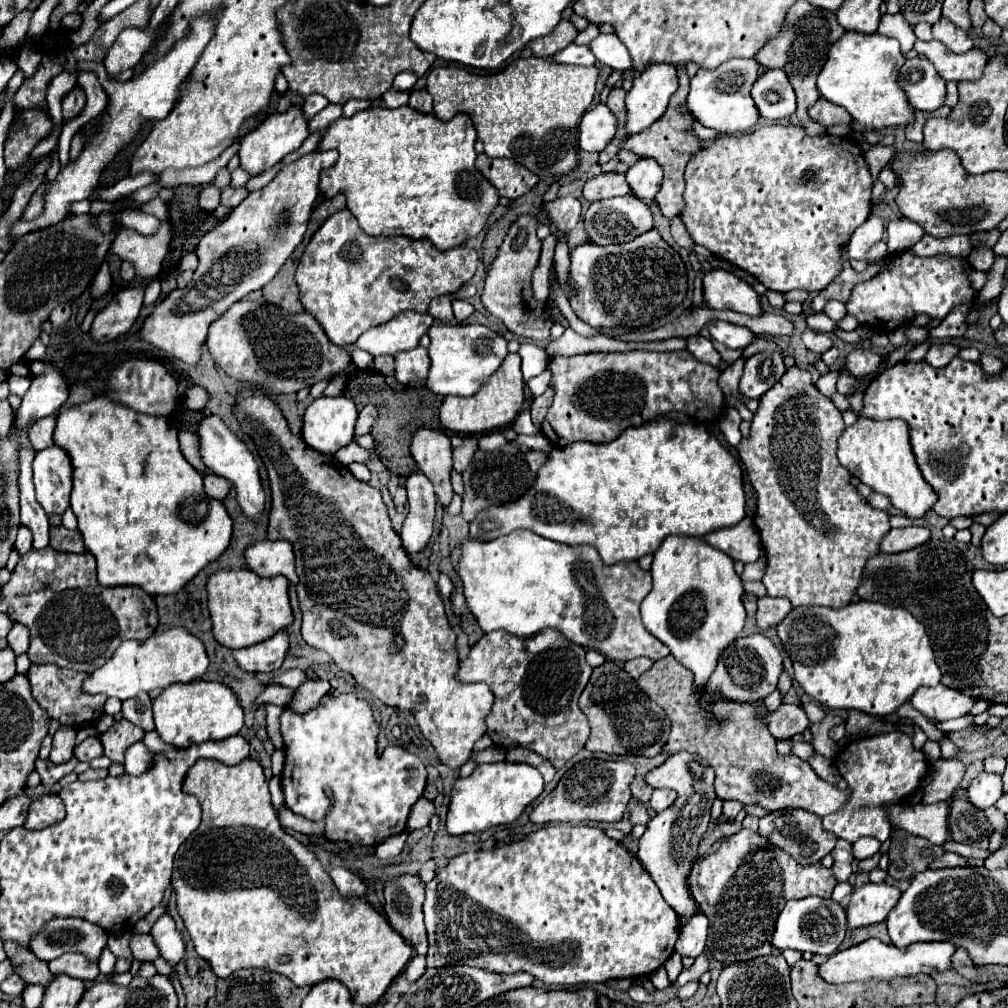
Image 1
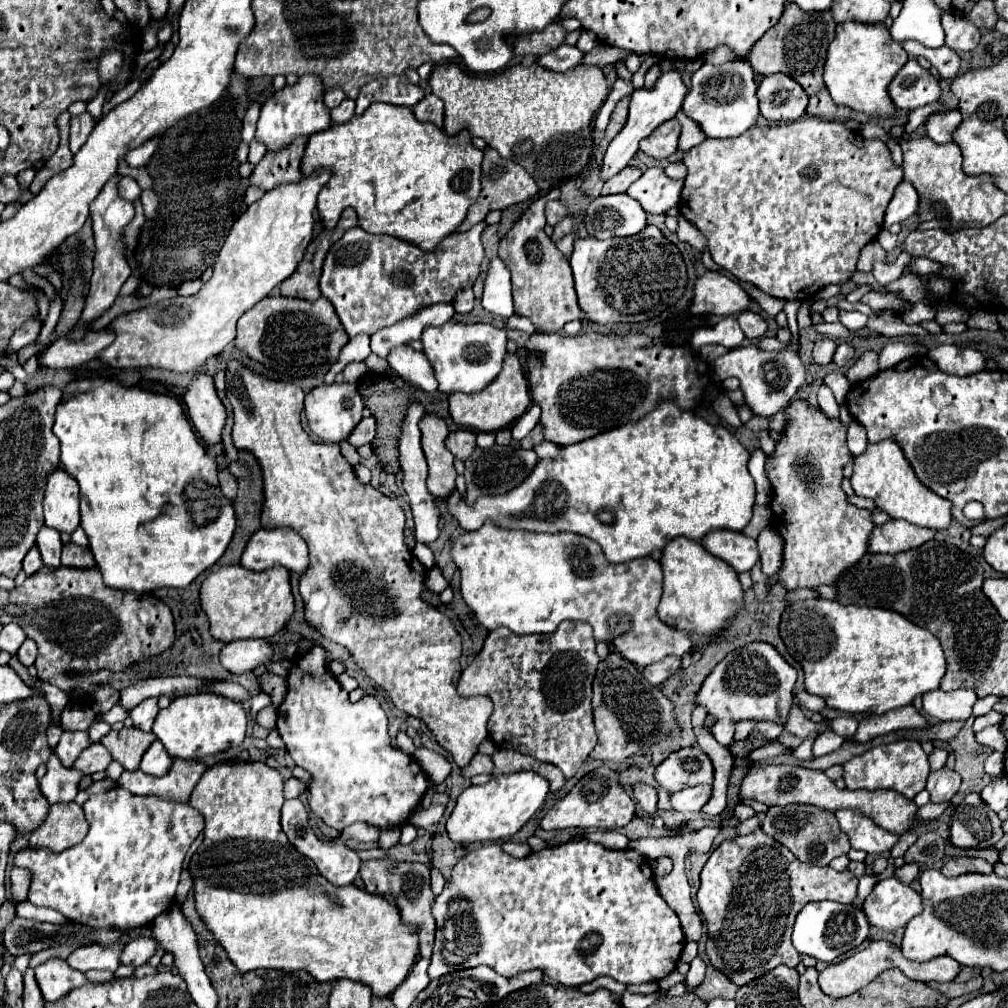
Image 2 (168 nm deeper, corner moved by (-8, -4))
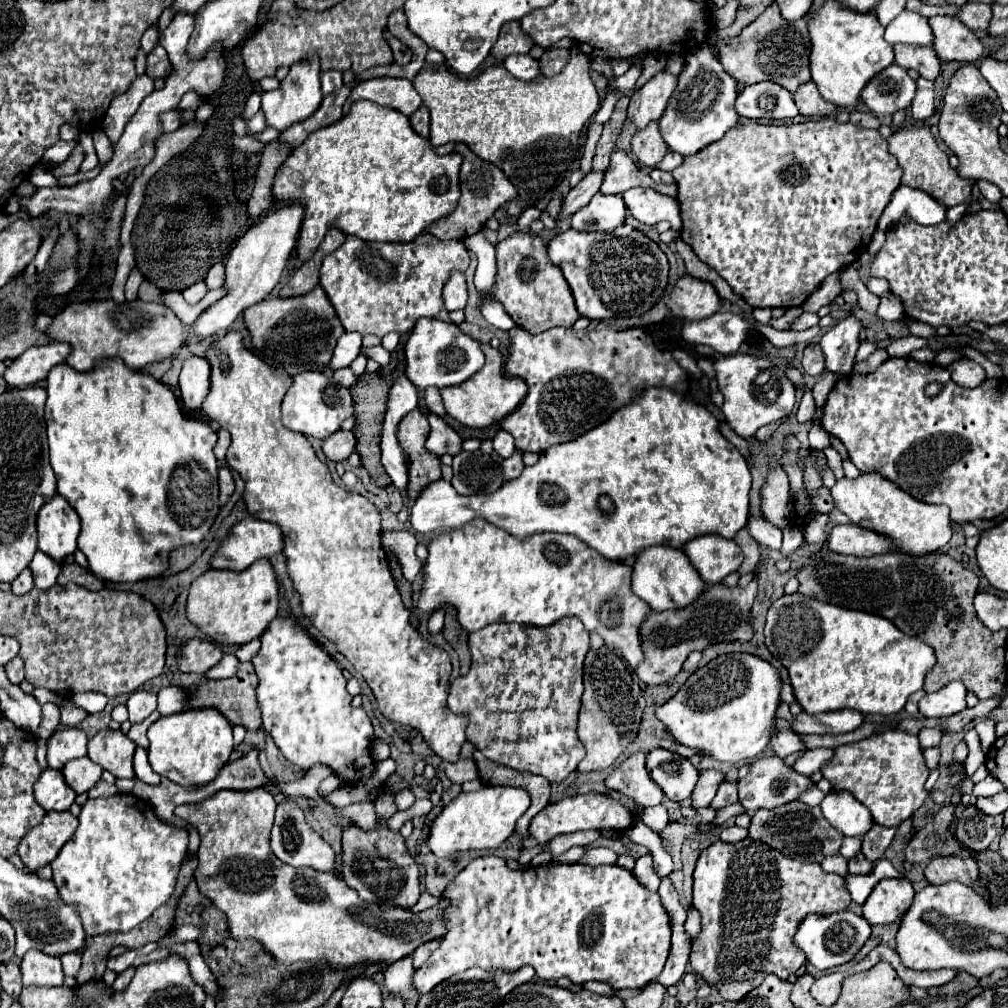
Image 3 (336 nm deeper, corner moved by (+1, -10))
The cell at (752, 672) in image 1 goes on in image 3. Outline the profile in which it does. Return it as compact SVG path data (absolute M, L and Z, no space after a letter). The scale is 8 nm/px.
M726 653L688 677L684 687L656 715L684 747L702 751L718 761L738 763L766 749L776 729L782 677L764 659L750 653Z

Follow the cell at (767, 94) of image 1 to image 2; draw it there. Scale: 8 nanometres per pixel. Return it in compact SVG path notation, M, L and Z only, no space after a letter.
M769 75L757 87L759 111L769 121L797 121L805 115L807 93L789 75Z

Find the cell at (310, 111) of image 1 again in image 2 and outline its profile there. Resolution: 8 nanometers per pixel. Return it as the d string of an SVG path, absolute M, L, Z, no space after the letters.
M333 87L333 89L329 89L329 91L325 93L325 105L327 105L329 109L337 107L343 99L345 99L345 93L343 93L341 87Z

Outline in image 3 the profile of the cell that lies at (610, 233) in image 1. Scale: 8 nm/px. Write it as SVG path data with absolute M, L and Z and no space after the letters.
M596 193L592 201L572 215L576 231L614 231L624 225L626 205L622 197Z

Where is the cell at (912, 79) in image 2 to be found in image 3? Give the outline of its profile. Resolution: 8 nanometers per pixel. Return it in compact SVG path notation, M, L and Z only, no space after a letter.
M892 65L880 71L880 75L876 75L876 79L868 83L868 87L864 87L862 103L870 107L874 115L884 117L908 109L912 105L914 95L916 95L916 81L910 79L904 67Z

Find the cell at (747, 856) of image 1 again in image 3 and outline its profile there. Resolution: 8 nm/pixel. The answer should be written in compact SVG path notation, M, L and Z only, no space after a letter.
M750 837L734 845L716 841L700 853L694 871L694 907L702 915L702 931L692 941L690 965L706 983L718 987L722 999L740 1001L752 987L758 987L768 973L786 979L800 965L806 963L804 953L792 947L792 935L796 933L796 927L800 919L804 919L804 915L828 915L834 911L844 911L850 901L852 899L846 889L846 879L840 875L824 873L818 863L788 859L776 849L752 841Z

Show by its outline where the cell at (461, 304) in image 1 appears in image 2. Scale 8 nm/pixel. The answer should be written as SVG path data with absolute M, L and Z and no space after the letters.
M473 289L457 291L457 295L453 299L453 307L457 313L469 313L473 309Z

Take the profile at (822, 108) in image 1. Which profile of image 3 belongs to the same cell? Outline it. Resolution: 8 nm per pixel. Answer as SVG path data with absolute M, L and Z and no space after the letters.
M814 81L804 83L804 87L800 87L800 91L794 93L794 101L796 101L800 115L804 115L808 119L824 119L824 117L838 115L838 109L832 103L826 103L822 99Z

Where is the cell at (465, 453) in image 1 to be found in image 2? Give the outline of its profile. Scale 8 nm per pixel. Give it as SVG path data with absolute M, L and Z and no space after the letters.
M469 429L451 431L451 435L445 439L445 443L447 443L447 449L455 457L467 459L475 449L475 431L469 431Z

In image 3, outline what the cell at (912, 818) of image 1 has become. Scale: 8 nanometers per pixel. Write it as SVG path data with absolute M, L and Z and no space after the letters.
M762 757L762 759L754 759L750 773L738 781L738 799L746 807L746 811L774 809L784 803L796 801L804 791L812 787L814 787L814 781L810 777L804 777L794 769L786 767L780 757Z

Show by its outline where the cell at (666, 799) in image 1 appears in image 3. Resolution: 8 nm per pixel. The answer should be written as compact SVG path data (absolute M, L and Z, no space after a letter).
M720 771L700 773L700 779L698 779L698 783L696 783L696 787L694 787L694 791L692 791L692 795L686 803L696 811L706 809L712 803L714 795L716 795L716 789L722 783L722 779L724 779L724 773L720 773Z

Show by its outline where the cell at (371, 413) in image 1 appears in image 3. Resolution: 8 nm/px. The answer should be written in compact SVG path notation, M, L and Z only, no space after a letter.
M340 429L340 431L336 431L336 435L330 435L328 439L322 441L322 449L328 459L344 461L356 449L356 435L352 431Z

